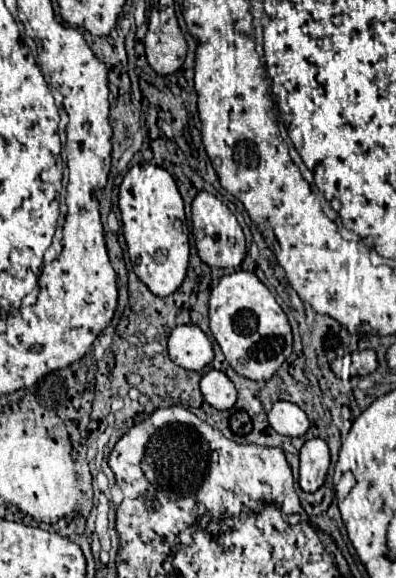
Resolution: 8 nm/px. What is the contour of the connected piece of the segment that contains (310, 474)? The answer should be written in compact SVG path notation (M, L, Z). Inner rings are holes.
M310 439L300 449L300 477L302 491L314 493L322 487L330 465L330 451L324 439Z

